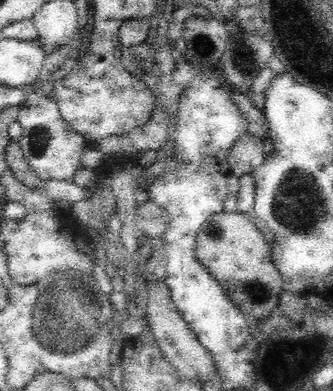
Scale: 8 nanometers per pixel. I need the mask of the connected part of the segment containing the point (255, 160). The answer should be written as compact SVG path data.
M246 133L234 143L227 157L231 174L238 178L252 174L252 171L255 171L265 161L263 140Z

